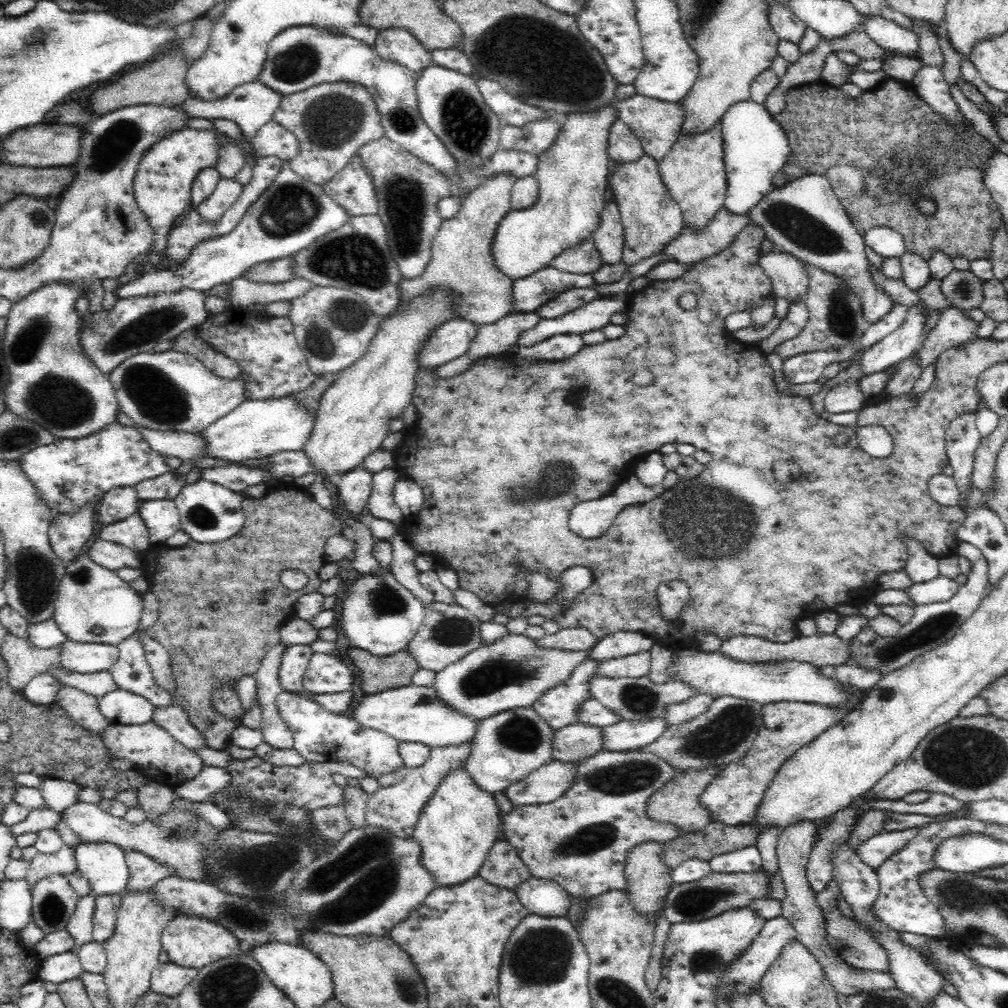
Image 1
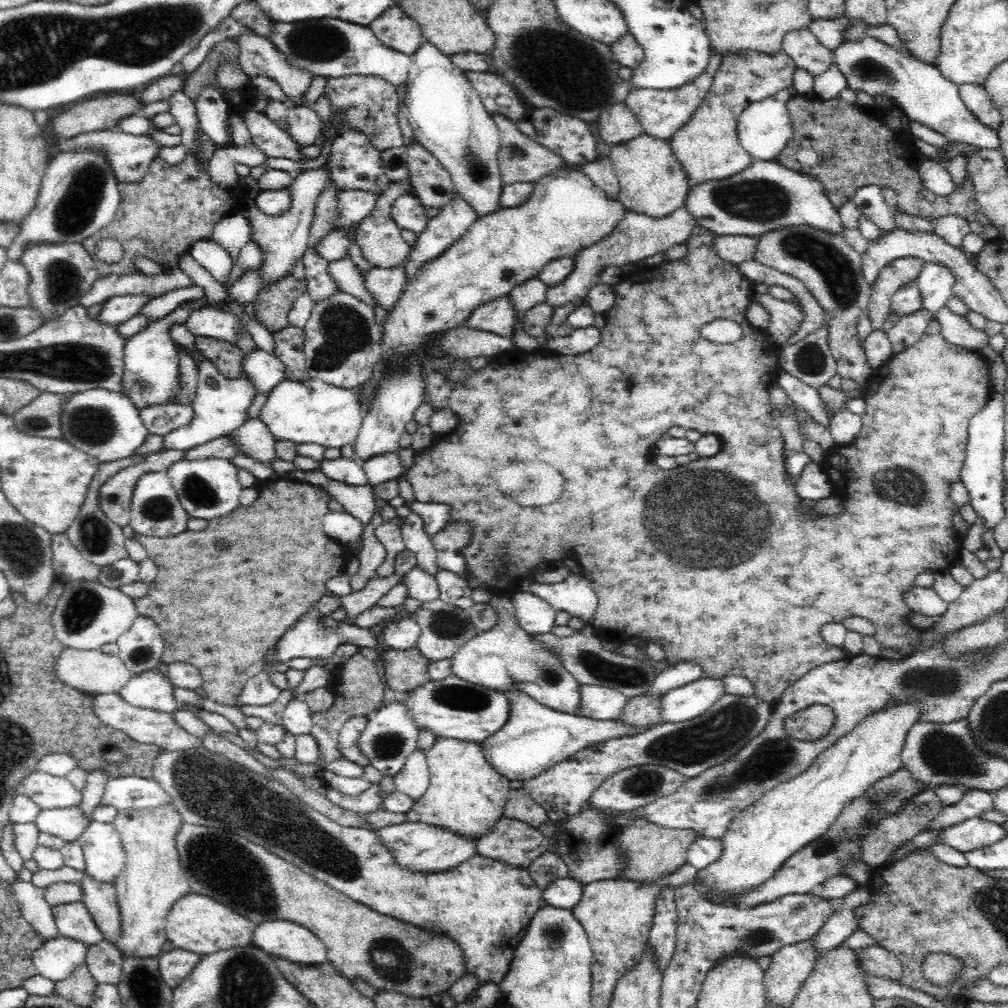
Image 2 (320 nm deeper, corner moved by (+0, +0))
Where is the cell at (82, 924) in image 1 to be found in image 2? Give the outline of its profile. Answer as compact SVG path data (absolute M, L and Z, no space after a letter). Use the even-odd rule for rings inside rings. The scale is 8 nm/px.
M58 936L32 952L32 964L36 967L36 973L55 984L68 978L85 962L87 947L84 943Z

